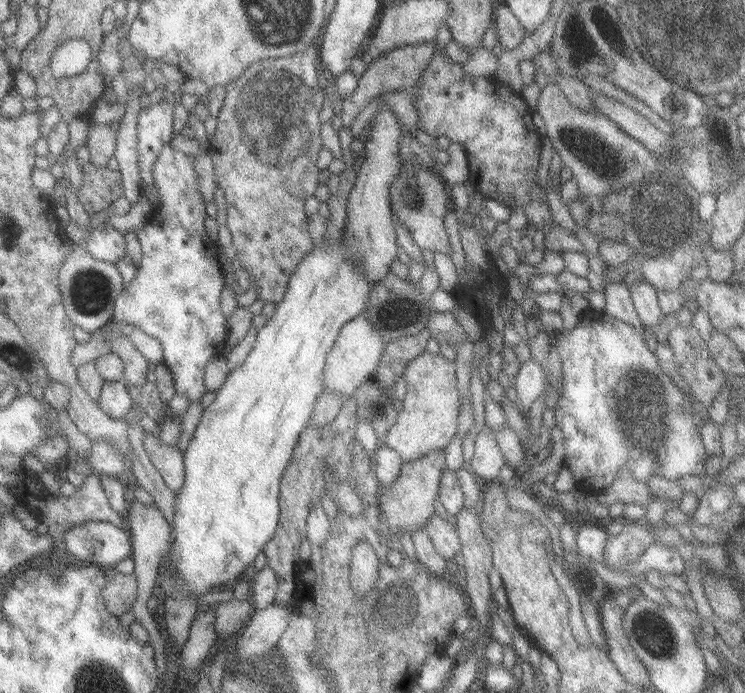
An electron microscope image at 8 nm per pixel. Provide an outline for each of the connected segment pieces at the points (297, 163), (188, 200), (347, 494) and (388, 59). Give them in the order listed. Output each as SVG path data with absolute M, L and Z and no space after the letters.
M317 37L304 50L298 53L293 53L287 57L277 57L265 59L258 63L250 64L238 78L234 78L224 86L223 105L216 116L216 127L213 137L208 139L208 155L212 160L213 165L213 180L217 190L221 190L225 204L227 205L226 228L230 235L230 247L235 250L235 259L239 261L241 269L249 275L249 279L257 284L256 299L262 300L264 303L273 302L277 304L285 292L289 277L295 271L295 267L299 265L299 261L307 253L311 253L313 249L311 236L309 236L306 228L306 214L304 214L303 204L305 199L311 195L321 195L317 175L319 169L315 167L315 159L317 152L320 149L320 124L317 119L317 113L320 110L325 92L319 88L317 78L319 72L319 58L317 48Z
M177 140L164 144L153 163L151 176L157 190L157 205L149 215L149 222L135 229L133 234L140 247L139 266L133 278L122 287L114 298L111 322L126 324L151 336L161 344L162 361L171 373L175 393L181 394L189 402L201 398L207 392L202 383L203 368L211 356L220 353L226 336L226 320L219 308L219 292L223 285L223 272L218 262L219 248L210 241L205 232L205 203L197 191L193 173L193 155L185 155L177 150Z
M346 397L331 424L326 424L319 430L305 426L295 441L291 458L281 475L278 488L278 525L275 527L274 535L262 548L265 565L274 572L277 579L277 588L272 600L275 604L283 606L293 604L296 587L294 574L298 569L297 561L299 560L298 546L306 535L308 512L312 504L319 501L320 494L327 491L328 493L325 494L330 496L337 510L349 516L360 516L362 512L363 501L356 495L354 482L350 482L351 460L348 453L350 451L348 446L354 438L356 408L356 402Z
M435 38L432 41L418 45L403 45L402 47L388 50L384 54L376 56L371 61L367 60L365 70L357 79L353 92L342 98L340 118L343 127L350 124L357 118L361 109L376 96L405 88L418 80L418 74L427 68L430 58L437 52L435 50Z

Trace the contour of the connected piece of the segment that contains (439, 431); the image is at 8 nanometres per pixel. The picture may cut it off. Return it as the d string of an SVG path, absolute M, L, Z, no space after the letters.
M423 351L408 363L402 379L405 381L402 408L380 445L396 452L402 462L410 462L447 446L457 428L460 396L456 387L454 361L443 358L438 352Z

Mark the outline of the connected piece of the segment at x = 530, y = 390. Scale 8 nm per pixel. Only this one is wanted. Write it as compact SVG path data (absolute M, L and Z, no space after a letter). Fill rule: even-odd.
M528 359L518 366L517 372L511 379L515 389L515 405L520 413L526 416L533 400L539 398L546 386L543 369L533 359Z

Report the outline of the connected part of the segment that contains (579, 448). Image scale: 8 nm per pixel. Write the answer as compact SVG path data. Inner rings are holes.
M588 312L587 316L582 316L577 319L577 324L569 332L563 331L554 335L555 348L557 349L557 356L561 362L561 372L563 378L563 385L558 390L558 399L553 409L554 423L559 432L561 432L563 444L563 466L573 475L576 486L593 486L593 488L603 488L619 474L619 469L627 470L633 478L638 481L647 482L651 476L661 476L671 481L677 481L684 476L698 476L705 477L703 464L709 458L705 451L699 435L700 426L697 420L693 418L691 409L689 409L689 402L682 390L678 389L672 382L669 375L661 371L659 367L659 360L656 359L652 352L649 352L647 345L643 340L643 330L641 328L635 329L634 327L627 326L626 323L611 319L605 315L598 313Z

